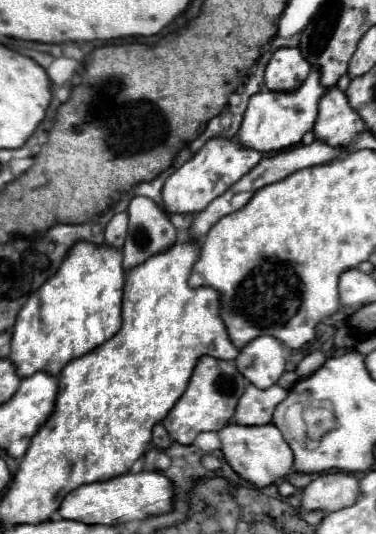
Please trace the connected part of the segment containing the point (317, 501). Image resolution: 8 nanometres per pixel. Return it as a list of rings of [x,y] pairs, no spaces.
[[[323,473],[313,479],[301,493],[303,511],[339,511],[355,503],[359,483],[351,473]]]

